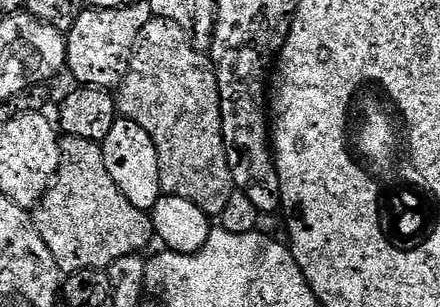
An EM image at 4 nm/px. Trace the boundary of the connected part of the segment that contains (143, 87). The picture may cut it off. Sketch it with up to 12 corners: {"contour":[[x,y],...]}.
{"contour":[[153,16],[115,99],[161,190],[219,218],[234,186],[209,54]]}

